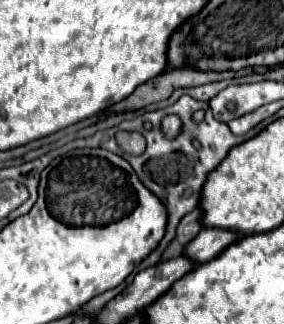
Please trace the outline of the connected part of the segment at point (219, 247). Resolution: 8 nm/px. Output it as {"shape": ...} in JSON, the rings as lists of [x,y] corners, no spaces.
{"shape":[[[202,228],[200,234],[186,244],[182,256],[188,256],[194,264],[204,264],[216,258],[228,244],[232,244],[238,238],[236,232],[230,230],[212,230],[212,228]]]}

